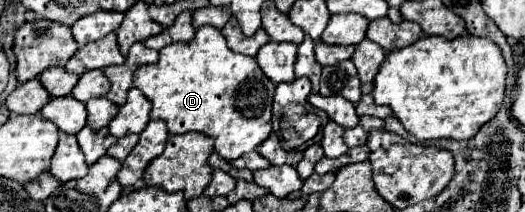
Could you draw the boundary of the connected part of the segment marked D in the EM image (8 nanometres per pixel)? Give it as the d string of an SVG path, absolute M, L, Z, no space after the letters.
M213 26L197 28L195 36L189 42L167 44L159 50L159 62L143 64L133 74L133 86L139 88L145 98L153 104L151 120L165 120L169 134L201 132L213 138L213 152L231 162L257 148L271 134L271 104L275 94L275 82L271 82L257 60L245 54L235 54L227 48L221 30Z

